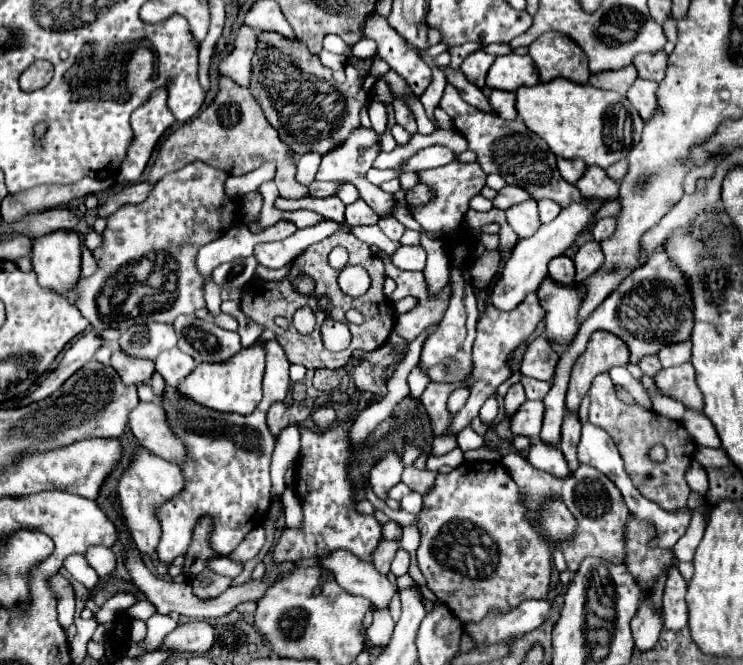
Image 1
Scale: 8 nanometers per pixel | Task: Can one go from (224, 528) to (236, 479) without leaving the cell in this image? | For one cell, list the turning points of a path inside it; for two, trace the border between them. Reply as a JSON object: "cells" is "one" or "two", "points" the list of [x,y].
{"cells":"one","points":[[229,524],[241,510],[246,488]]}

